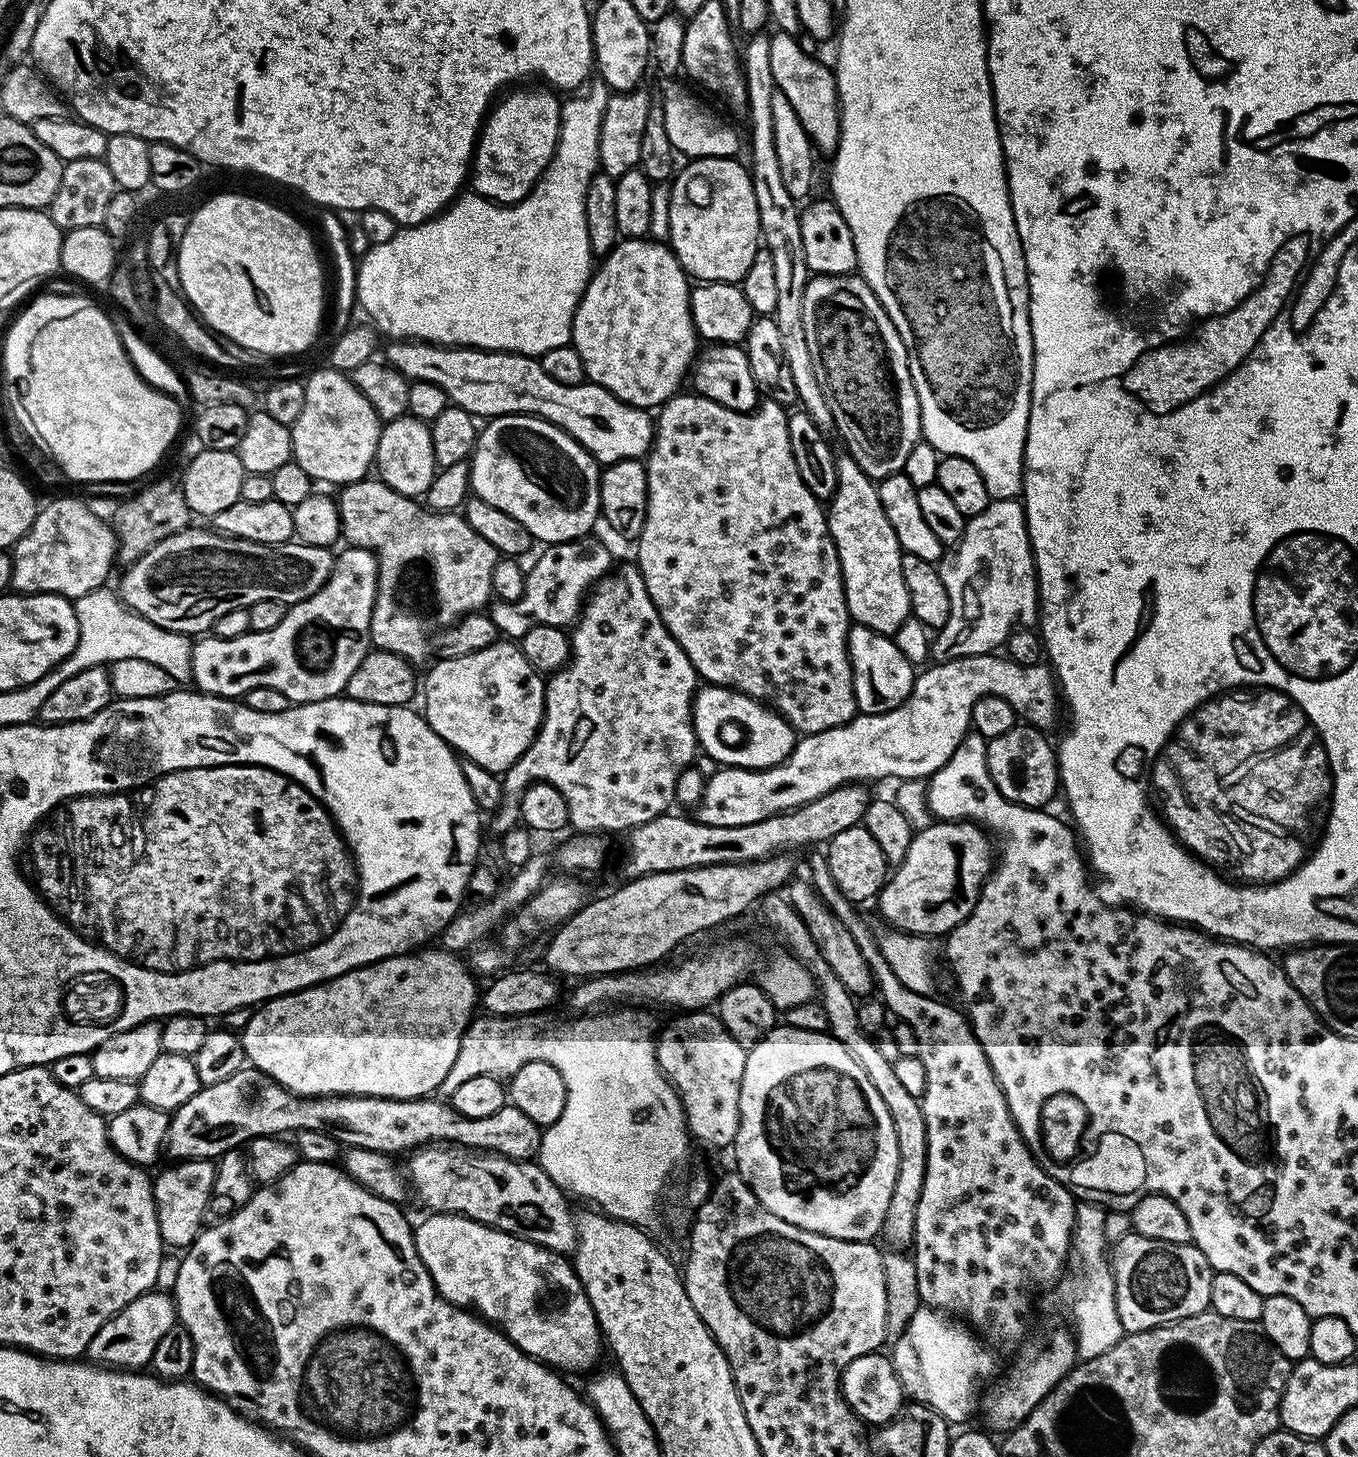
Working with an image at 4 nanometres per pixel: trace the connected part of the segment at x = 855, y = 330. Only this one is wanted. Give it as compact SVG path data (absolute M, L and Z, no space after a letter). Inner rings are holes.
M849 274L847 276L818 276L813 275L805 286L805 296L802 298L802 322L805 323L806 345L809 346L806 359L814 362L814 374L822 386L822 394L830 406L832 423L835 431L844 435L844 444L847 451L854 458L854 462L867 476L871 476L873 481L879 482L888 476L895 476L903 473L906 466L906 457L910 455L910 450L921 443L922 433L920 430L920 407L918 406L918 394L914 390L914 382L910 378L910 366L908 365L908 351L886 310L878 302L874 290L865 282L864 277L859 274Z

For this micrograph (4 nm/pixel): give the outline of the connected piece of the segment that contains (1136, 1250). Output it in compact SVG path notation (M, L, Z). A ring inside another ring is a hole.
M1133 1230L1127 1232L1110 1248L1116 1309L1125 1333L1149 1332L1151 1328L1160 1328L1164 1324L1177 1324L1182 1318L1190 1318L1199 1312L1209 1311L1210 1282L1214 1273L1210 1262L1206 1262L1206 1254L1202 1254L1202 1250L1198 1250L1195 1243L1175 1244L1144 1237Z

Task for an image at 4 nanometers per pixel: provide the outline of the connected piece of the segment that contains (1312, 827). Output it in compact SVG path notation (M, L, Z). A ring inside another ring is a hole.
M1237 688L1221 692L1220 695L1207 700L1178 725L1171 740L1165 744L1163 753L1151 761L1150 776L1152 772L1152 784L1160 795L1159 811L1162 813L1165 825L1187 851L1203 860L1205 864L1220 866L1225 856L1229 866L1232 867L1231 875L1240 876L1236 878L1241 881L1250 884L1274 884L1277 880L1285 880L1289 874L1296 871L1292 860L1297 860L1301 865L1308 859L1317 843L1317 834L1323 833L1324 826L1328 823L1328 814L1333 810L1335 803L1336 781L1329 766L1330 754L1326 754L1325 743L1319 733L1320 727L1321 723L1310 718L1287 694L1279 692L1277 688Z

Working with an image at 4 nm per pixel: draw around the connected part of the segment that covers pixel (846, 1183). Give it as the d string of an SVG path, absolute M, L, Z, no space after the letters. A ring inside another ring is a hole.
M777 1026L771 1032L767 1032L757 1044L751 1045L747 1053L746 1070L742 1070L740 1121L734 1145L735 1171L750 1185L758 1202L762 1202L762 1206L766 1206L770 1214L778 1214L778 1218L802 1230L810 1230L830 1238L875 1241L880 1236L880 1227L890 1206L890 1196L898 1170L898 1138L894 1138L894 1122L890 1122L890 1110L886 1110L886 1102L882 1102L878 1090L874 1090L874 1085L870 1083L870 1078L866 1078L862 1066L858 1066L858 1062L850 1058L850 1050L846 1050L846 1046L842 1046L842 1042L838 1042L827 1031L811 1032L808 1028Z

